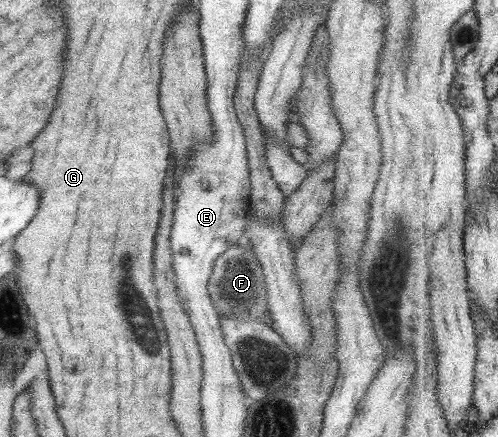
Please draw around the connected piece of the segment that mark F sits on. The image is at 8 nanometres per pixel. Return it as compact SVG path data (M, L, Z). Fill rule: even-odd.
M241 243L240 246L232 246L218 255L212 264L207 291L218 314L241 321L258 321L269 326L270 317L266 310L266 291L262 271L254 254Z

